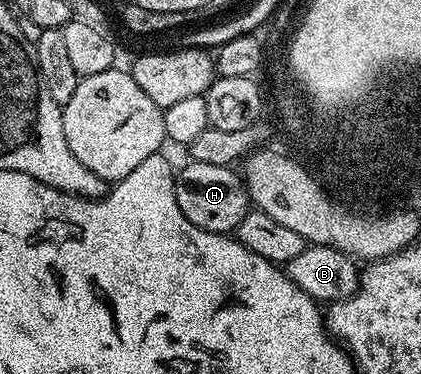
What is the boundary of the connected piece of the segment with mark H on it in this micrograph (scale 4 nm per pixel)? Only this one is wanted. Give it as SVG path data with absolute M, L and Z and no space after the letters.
M187 161L180 171L178 168L173 186L177 205L181 205L181 213L185 213L185 217L189 217L193 225L206 231L218 235L234 232L248 213L247 187L243 184L242 174L231 167Z

